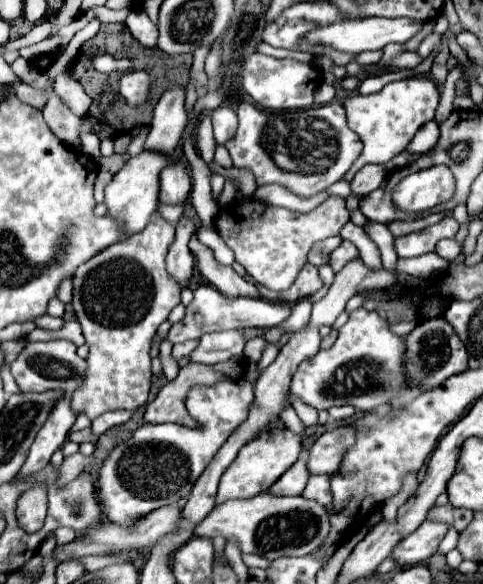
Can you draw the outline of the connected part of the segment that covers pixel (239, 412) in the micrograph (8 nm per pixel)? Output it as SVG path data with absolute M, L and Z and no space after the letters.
M244 379L236 383L220 381L210 387L194 387L188 393L186 407L202 429L188 429L174 423L144 423L138 427L128 443L116 445L98 469L96 493L104 515L120 525L132 525L136 517L186 497L222 443L248 417L252 397L254 387Z

